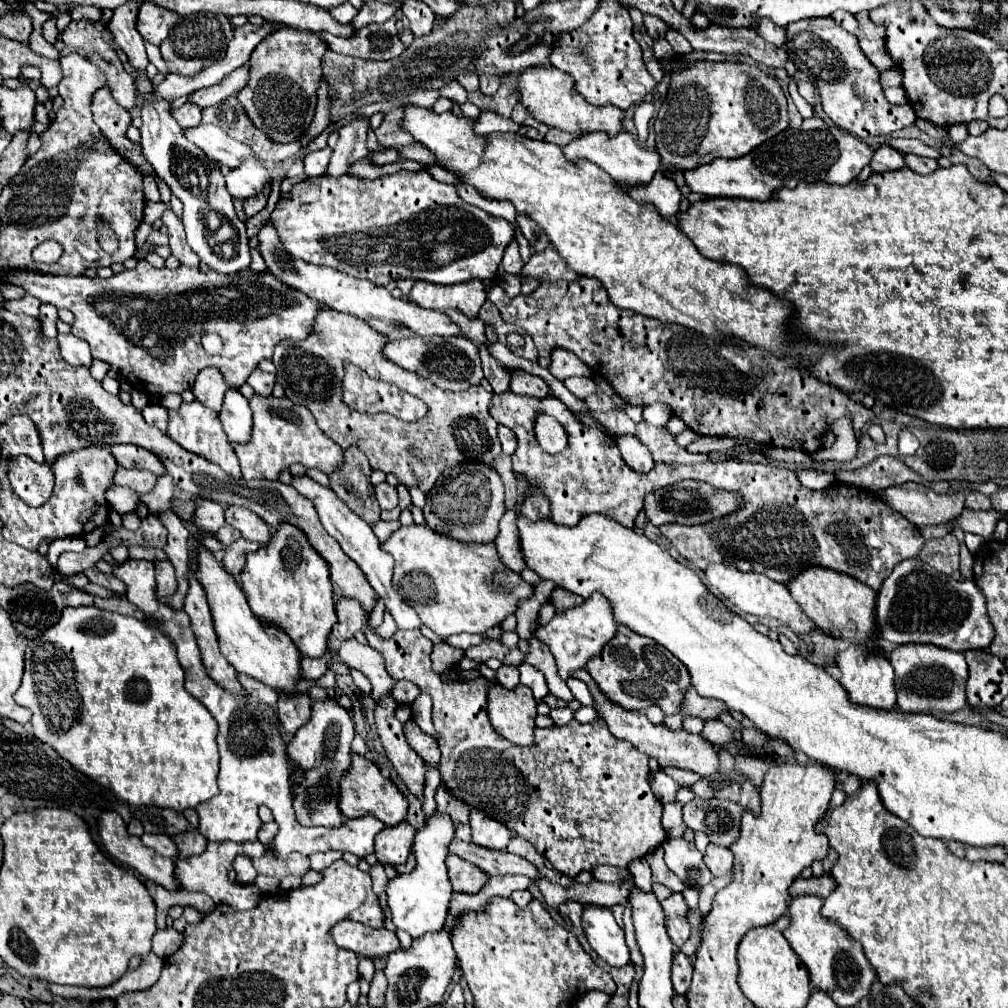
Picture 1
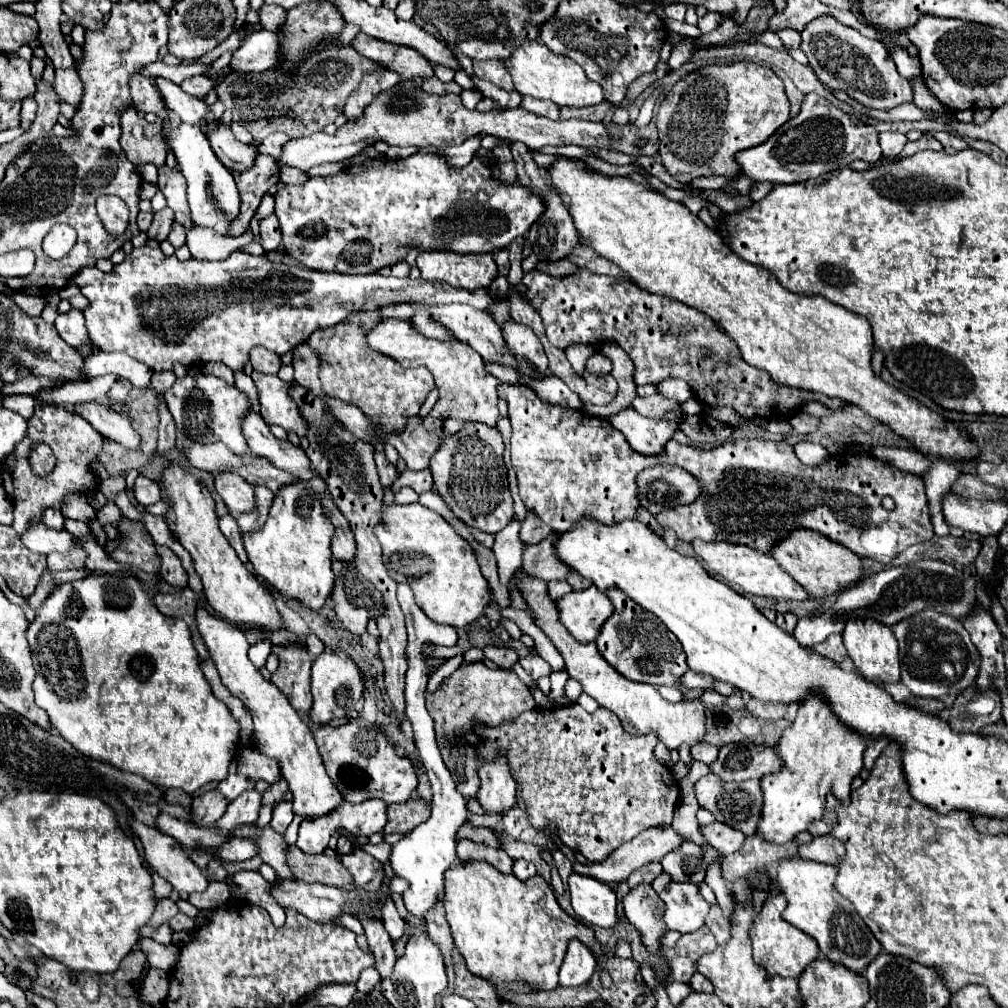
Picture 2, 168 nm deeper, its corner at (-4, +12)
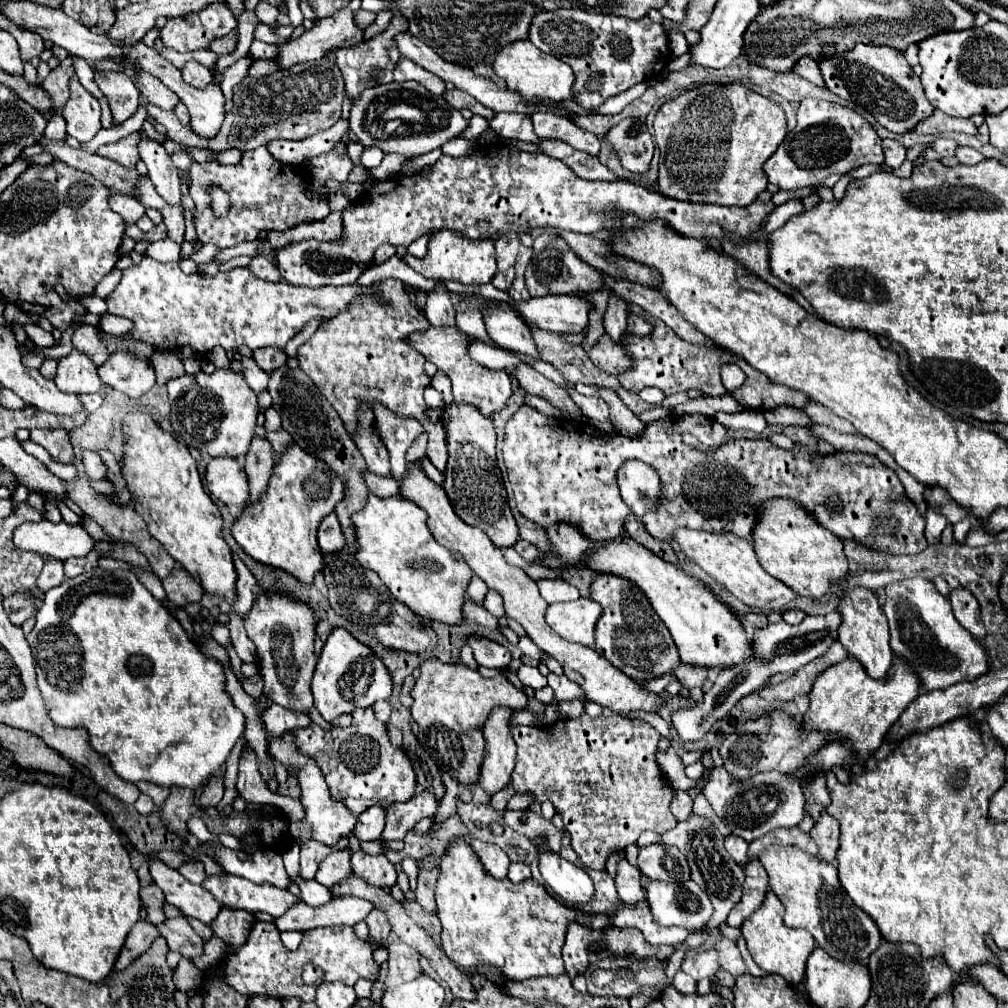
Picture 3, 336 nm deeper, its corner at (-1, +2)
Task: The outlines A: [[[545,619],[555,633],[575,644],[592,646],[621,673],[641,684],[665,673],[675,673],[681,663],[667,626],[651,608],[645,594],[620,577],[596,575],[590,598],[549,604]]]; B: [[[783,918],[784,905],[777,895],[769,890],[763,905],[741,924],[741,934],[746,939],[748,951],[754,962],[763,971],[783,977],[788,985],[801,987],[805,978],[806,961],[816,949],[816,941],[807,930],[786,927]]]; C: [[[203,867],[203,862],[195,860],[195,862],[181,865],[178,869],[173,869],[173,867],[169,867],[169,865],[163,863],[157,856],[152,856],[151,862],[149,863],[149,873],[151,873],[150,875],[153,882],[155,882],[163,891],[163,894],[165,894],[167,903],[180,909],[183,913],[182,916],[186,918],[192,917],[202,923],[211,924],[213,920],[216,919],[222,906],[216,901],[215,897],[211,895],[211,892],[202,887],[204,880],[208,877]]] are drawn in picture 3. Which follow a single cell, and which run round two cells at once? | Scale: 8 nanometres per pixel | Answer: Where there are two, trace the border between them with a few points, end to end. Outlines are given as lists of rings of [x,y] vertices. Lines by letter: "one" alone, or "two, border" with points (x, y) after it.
A: two, border (589, 598), (594, 600), (602, 609), (602, 613), (594, 626), (592, 646)
B: one
C: two, border (178, 869), (190, 882), (202, 885)

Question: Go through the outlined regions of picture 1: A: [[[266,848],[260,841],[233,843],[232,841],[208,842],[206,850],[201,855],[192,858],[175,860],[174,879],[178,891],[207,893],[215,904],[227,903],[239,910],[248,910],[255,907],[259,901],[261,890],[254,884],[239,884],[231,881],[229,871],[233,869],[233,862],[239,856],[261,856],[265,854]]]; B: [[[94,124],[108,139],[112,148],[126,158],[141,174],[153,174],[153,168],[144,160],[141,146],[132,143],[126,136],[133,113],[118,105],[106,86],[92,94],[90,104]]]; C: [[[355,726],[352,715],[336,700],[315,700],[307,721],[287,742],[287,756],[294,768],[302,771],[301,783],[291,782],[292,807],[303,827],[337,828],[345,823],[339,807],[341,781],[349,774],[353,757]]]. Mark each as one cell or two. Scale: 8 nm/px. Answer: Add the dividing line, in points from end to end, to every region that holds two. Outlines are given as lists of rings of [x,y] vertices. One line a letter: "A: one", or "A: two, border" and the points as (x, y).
A: one
B: one
C: one

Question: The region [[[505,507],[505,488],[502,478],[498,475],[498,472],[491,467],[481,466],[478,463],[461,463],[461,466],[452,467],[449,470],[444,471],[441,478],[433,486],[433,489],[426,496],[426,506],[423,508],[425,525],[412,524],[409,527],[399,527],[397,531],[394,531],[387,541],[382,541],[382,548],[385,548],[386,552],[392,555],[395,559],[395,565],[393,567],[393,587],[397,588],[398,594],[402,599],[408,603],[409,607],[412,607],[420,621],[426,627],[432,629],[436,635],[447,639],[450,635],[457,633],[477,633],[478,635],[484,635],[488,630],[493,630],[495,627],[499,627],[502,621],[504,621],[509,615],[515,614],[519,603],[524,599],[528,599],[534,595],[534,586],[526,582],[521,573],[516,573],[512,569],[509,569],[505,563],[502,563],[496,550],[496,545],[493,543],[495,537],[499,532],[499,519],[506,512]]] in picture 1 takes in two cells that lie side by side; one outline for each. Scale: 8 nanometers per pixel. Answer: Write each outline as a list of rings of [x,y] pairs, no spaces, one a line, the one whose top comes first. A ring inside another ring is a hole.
[[[461,463],[444,471],[426,496],[424,520],[431,531],[466,544],[494,542],[499,532],[499,519],[506,512],[505,488],[498,472],[478,463]]]
[[[423,524],[399,528],[387,541],[382,541],[382,548],[395,559],[393,587],[397,588],[398,594],[408,606],[416,611],[420,621],[443,639],[457,633],[484,635],[488,630],[499,627],[509,615],[516,613],[519,603],[534,595],[534,586],[526,582],[521,573],[516,573],[502,563],[493,542],[486,544],[458,542],[431,531]]]

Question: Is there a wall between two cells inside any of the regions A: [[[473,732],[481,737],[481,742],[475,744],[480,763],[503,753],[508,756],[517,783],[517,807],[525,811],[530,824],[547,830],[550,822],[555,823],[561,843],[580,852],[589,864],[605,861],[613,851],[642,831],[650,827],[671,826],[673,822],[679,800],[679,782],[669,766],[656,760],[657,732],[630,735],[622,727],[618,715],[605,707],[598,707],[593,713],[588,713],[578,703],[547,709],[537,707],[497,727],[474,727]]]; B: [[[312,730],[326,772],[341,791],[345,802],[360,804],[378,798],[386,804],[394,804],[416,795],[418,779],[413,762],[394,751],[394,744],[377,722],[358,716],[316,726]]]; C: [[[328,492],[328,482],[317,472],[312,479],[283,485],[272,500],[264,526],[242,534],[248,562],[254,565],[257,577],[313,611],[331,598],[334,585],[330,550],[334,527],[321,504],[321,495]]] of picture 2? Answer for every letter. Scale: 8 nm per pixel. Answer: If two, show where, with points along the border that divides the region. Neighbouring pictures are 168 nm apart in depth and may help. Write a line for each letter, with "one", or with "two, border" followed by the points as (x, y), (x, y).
A: one
B: one
C: one

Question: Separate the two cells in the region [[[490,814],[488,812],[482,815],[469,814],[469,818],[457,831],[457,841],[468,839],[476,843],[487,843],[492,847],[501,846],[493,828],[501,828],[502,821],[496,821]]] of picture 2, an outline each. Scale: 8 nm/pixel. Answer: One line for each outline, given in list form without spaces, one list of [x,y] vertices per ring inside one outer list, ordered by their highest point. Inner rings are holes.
[[[486,812],[482,815],[472,815],[469,814],[469,818],[467,819],[470,824],[475,827],[485,827],[485,828],[501,828],[502,821],[496,821],[494,817],[490,817],[491,813]]]
[[[466,820],[465,823],[458,829],[456,839],[457,841],[461,839],[468,839],[469,841],[474,841],[476,843],[487,843],[492,847],[501,846],[499,838],[497,838],[497,834],[495,834],[493,829],[475,827],[470,824],[468,820]]]

